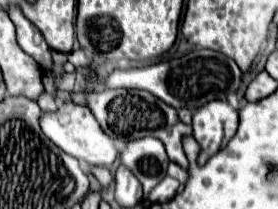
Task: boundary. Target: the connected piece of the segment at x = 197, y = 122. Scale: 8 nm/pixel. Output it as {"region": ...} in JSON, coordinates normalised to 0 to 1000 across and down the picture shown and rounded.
{"region":[[[748,483],[691,550],[691,646],[719,694],[719,789],[806,694],[856,608],[856,541],[820,483]]]}

